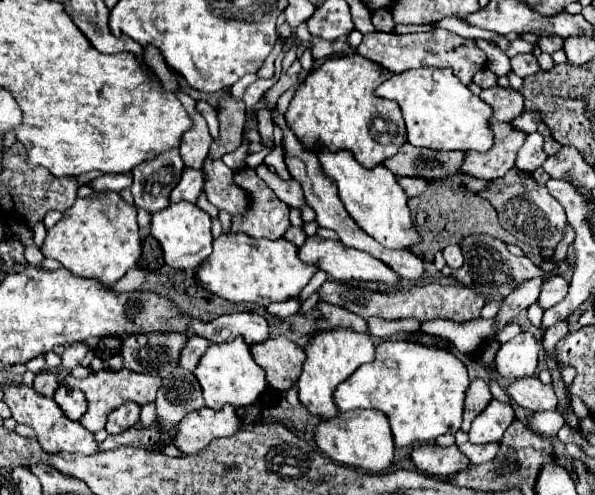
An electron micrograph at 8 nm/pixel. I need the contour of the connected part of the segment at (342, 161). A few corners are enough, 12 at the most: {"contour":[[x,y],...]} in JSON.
{"contour":[[349,151],[317,153],[339,199],[383,247],[421,243],[407,195],[387,167]]}

